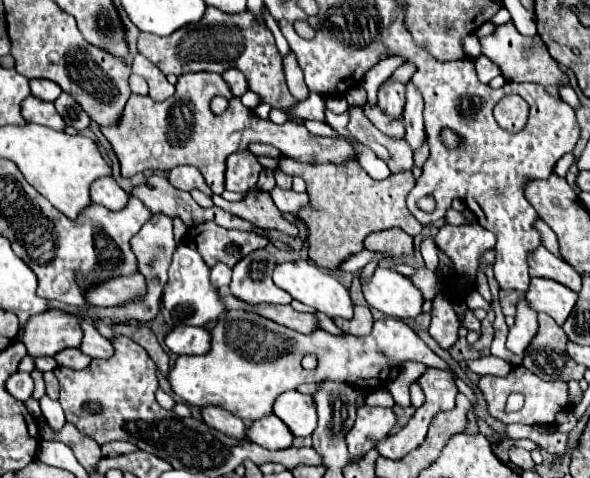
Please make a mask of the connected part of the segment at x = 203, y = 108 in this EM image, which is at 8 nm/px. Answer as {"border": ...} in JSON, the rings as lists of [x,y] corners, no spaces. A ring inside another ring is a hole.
{"border":[[[212,72],[182,74],[176,82],[174,96],[162,102],[156,102],[150,96],[132,94],[122,110],[120,120],[112,126],[100,126],[100,130],[112,144],[124,178],[130,178],[144,170],[170,170],[180,164],[190,164],[202,172],[206,184],[214,194],[224,192],[222,174],[226,170],[226,158],[236,150],[248,148],[248,144],[252,142],[272,144],[284,156],[290,156],[298,162],[342,164],[348,160],[348,156],[356,156],[354,146],[344,138],[320,138],[312,136],[306,126],[300,126],[296,122],[284,122],[282,126],[276,126],[270,120],[258,118],[250,108],[242,106],[240,98],[234,98],[230,94],[222,76]],[[218,94],[228,100],[228,108],[222,114],[214,114],[210,110],[210,100]]]}

